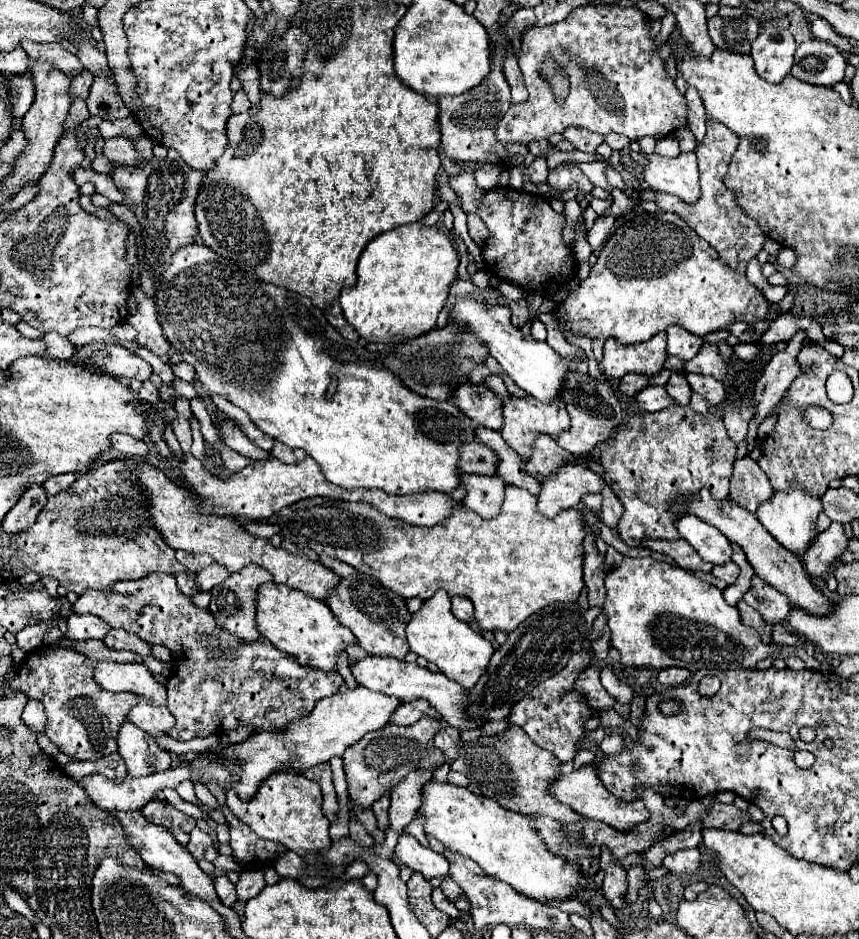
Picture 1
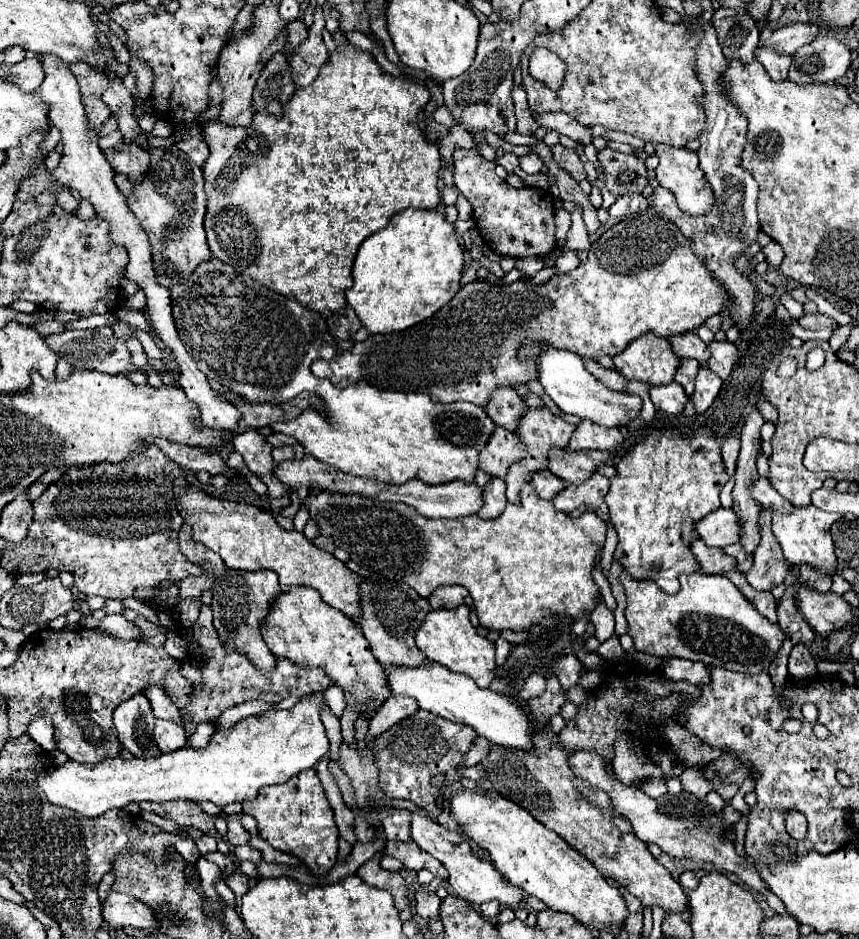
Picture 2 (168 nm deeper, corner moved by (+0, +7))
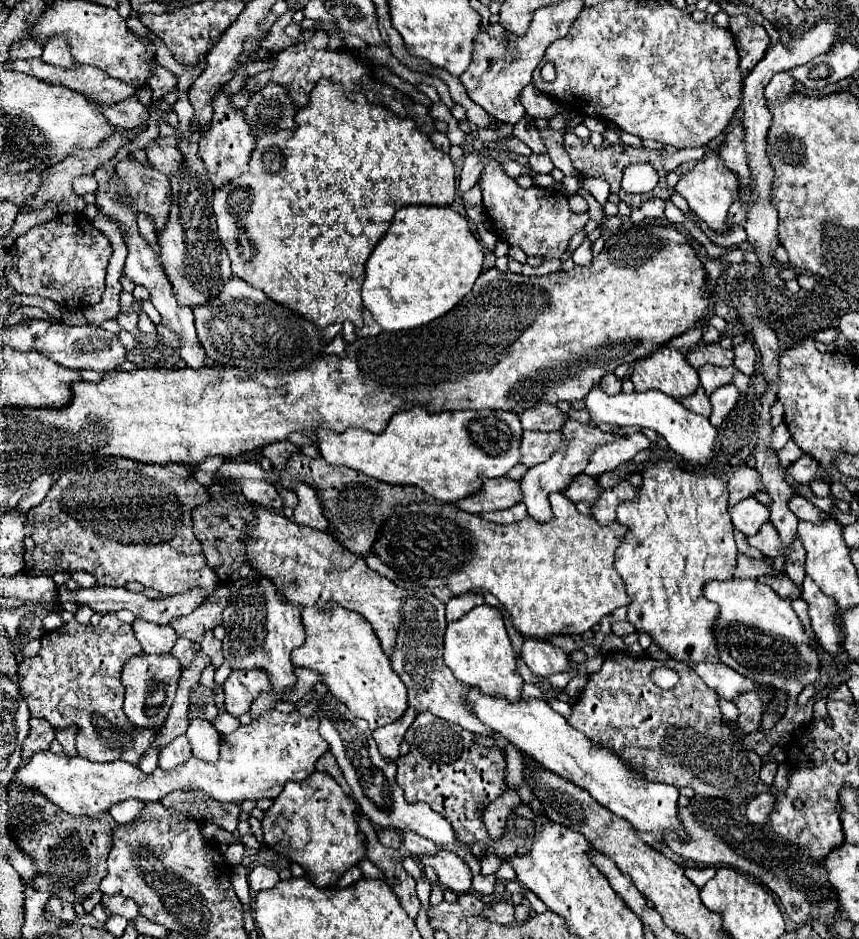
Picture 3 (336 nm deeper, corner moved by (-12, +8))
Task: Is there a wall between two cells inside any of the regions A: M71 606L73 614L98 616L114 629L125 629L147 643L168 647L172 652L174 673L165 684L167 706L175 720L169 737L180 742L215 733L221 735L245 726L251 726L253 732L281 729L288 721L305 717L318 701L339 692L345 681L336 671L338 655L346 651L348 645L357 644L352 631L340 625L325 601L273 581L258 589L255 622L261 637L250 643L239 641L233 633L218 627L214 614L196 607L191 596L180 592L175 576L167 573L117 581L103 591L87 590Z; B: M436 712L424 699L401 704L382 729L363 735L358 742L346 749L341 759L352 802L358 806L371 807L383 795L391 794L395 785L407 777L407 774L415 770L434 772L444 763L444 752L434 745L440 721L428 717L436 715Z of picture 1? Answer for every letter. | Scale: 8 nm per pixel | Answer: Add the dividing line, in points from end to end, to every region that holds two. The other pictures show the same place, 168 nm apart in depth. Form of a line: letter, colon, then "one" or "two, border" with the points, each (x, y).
A: two, border (261, 637), (265, 636), (279, 650), (291, 654), (302, 665), (335, 671)
B: two, border (427, 716), (422, 716), (408, 725), (388, 724)

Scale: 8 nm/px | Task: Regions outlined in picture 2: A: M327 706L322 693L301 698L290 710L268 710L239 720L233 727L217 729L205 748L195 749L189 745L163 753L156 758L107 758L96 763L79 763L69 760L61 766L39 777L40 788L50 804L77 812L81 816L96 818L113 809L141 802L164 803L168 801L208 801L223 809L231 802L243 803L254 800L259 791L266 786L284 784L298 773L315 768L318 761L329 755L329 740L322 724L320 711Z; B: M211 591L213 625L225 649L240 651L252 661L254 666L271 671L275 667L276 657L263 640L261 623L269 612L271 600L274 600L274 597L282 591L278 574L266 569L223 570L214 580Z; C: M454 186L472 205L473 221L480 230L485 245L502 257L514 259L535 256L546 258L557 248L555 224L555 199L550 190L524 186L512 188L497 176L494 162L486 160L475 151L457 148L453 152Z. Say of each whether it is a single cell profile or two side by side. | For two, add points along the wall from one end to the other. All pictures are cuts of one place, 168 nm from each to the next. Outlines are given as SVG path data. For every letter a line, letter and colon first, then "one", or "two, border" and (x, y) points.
A: one
B: one
C: one

